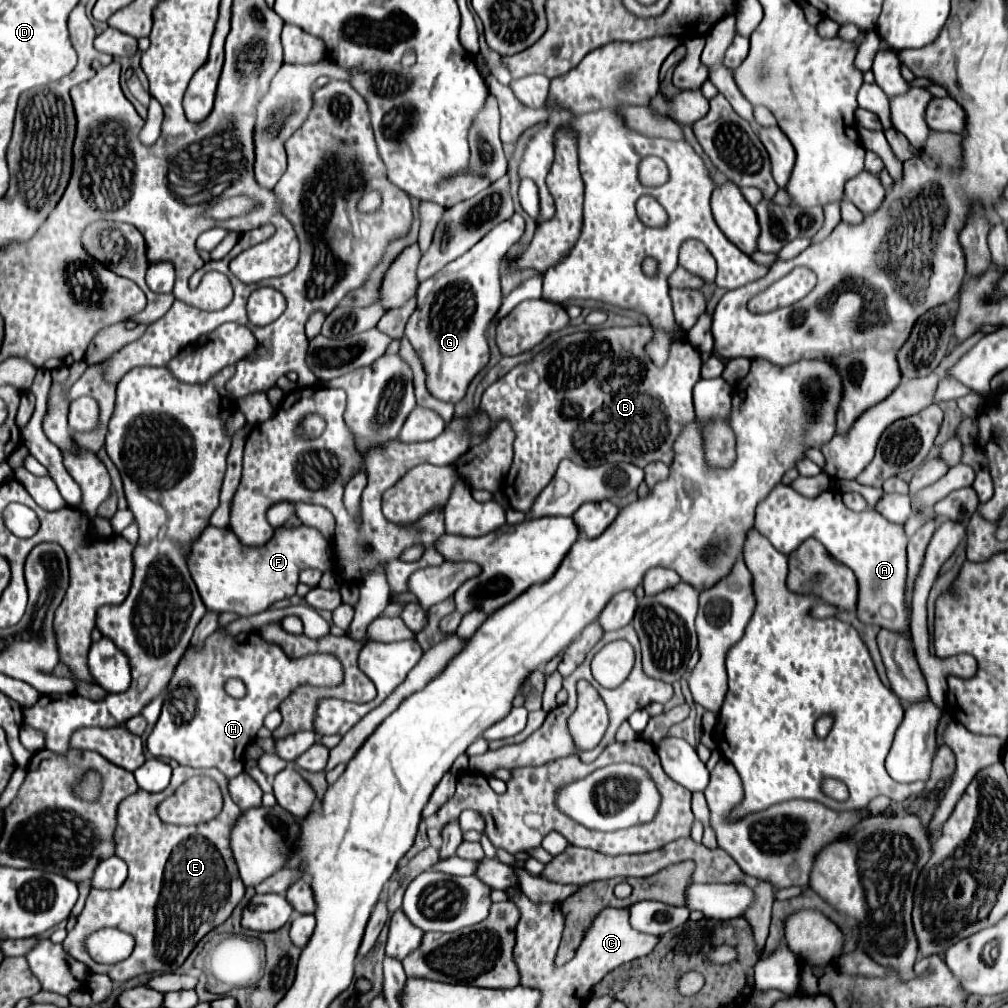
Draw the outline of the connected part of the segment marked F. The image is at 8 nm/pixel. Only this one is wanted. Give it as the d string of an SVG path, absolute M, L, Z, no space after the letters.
M208 525L200 537L192 543L190 547L190 555L188 555L188 569L190 575L198 587L198 593L206 605L208 611L234 611L242 617L254 615L254 613L262 613L266 611L272 603L292 597L296 593L296 585L298 585L298 575L304 569L320 569L320 571L330 571L334 565L334 555L332 555L332 547L326 541L326 537L322 537L322 533L318 529L312 527L278 527L272 535L272 539L264 545L244 545L234 531L230 531L230 527L218 529Z

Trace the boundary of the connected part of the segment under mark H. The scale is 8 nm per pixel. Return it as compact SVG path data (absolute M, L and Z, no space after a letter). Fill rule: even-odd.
M218 627L206 641L202 647L188 647L186 653L182 655L182 659L178 661L172 681L168 683L166 691L164 691L164 705L162 705L162 713L160 713L160 721L154 725L146 745L148 751L154 757L160 759L176 759L180 765L188 765L188 767L216 767L220 769L228 779L240 775L244 771L244 749L254 741L258 729L264 723L264 717L270 711L276 711L280 707L280 703L302 683L310 683L310 685L338 685L342 681L342 665L338 665L336 657L332 655L324 655L324 653L316 653L304 659L288 659L286 653L282 651L280 645L276 643L268 643L266 639L262 639L262 635L256 633L242 633L242 635L226 635L224 627ZM230 679L242 679L246 685L246 697L242 699L234 699L226 693L224 683Z

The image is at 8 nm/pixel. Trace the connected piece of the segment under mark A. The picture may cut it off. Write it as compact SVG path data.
M776 485L756 509L756 527L784 555L796 551L810 537L820 541L826 551L850 567L858 579L856 617L862 623L880 625L890 631L908 629L904 597L908 537L904 533L904 525L884 519L874 509L862 513L850 511L842 503L840 490L836 487L820 493L814 499L808 499L788 485Z

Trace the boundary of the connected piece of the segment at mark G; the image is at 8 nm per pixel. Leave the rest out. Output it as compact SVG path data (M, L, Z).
M514 213L508 221L498 223L494 231L488 231L470 251L420 283L416 309L406 323L404 335L422 361L426 389L432 397L446 403L458 403L466 395L476 373L486 367L490 359L486 331L502 303L498 267L510 247L524 235L524 227L524 217Z

